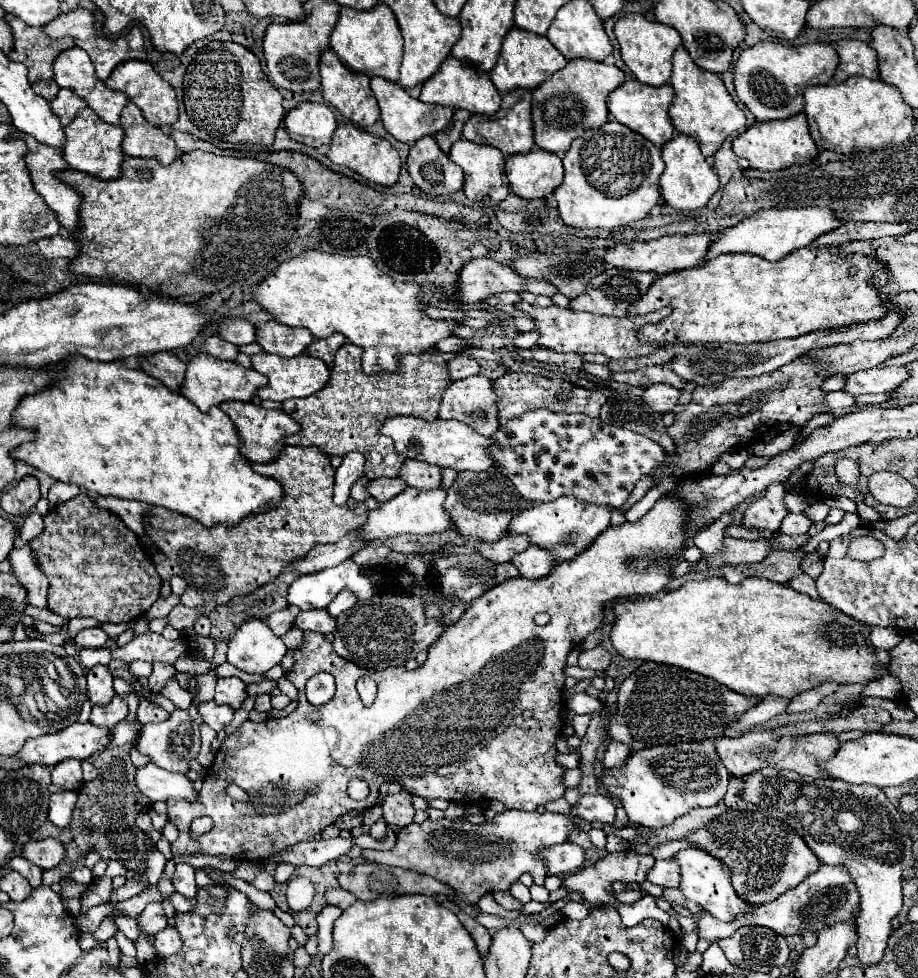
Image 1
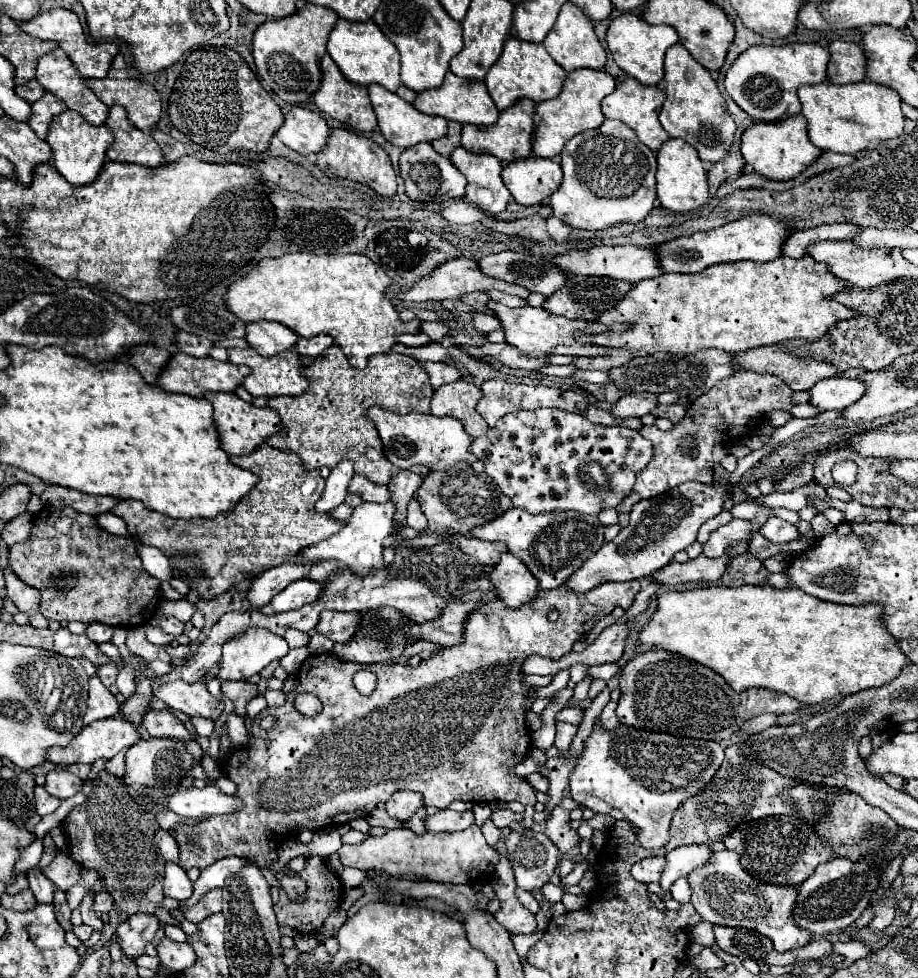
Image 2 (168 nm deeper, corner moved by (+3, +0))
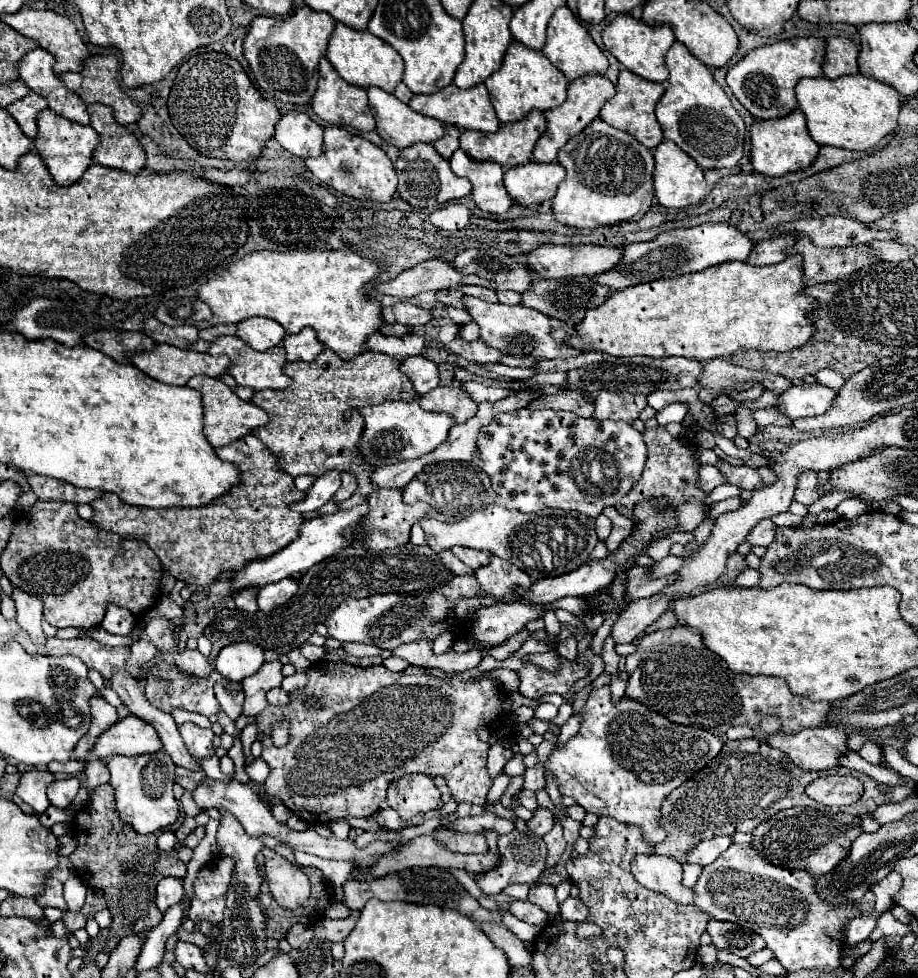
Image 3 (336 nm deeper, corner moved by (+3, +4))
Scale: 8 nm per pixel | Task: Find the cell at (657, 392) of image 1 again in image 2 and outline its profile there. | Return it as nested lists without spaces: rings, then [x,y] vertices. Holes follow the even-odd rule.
[[[629,393],[621,397],[617,403],[609,405],[609,411],[615,417],[643,417],[657,407],[657,395],[653,393]]]

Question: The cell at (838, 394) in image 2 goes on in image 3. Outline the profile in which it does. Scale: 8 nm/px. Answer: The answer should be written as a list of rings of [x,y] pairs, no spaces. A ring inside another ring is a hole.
[[[803,383],[799,387],[789,387],[785,393],[781,393],[775,407],[781,415],[795,421],[799,417],[815,417],[825,413],[831,407],[835,395],[837,393],[833,389],[823,387],[819,383]]]

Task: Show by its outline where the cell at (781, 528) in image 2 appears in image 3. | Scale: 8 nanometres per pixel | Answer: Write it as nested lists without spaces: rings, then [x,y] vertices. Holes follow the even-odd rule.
[[[763,519],[761,523],[757,523],[757,525],[749,531],[747,543],[767,547],[769,541],[773,541],[773,535],[775,535],[775,525],[771,523],[771,519]]]

